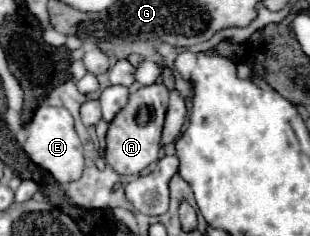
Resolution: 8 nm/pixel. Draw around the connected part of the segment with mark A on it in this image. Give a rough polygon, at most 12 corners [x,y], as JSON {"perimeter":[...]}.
{"perimeter":[[140,87],[106,133],[106,163],[138,175],[158,161],[170,91]]}

